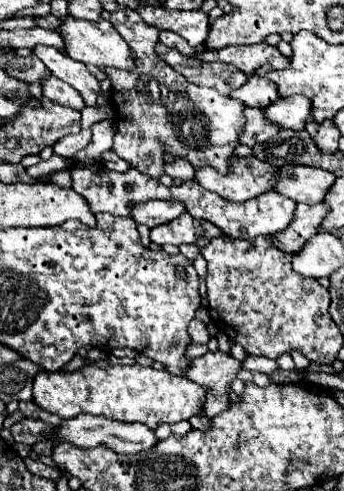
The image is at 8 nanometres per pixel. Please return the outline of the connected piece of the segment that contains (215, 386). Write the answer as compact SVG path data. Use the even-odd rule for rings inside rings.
M208 351L206 355L194 359L194 367L190 367L190 375L186 377L208 389L206 411L202 411L202 415L214 417L230 407L232 401L228 399L226 389L232 385L240 369L242 363L224 351Z

